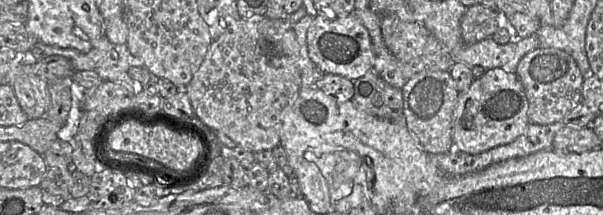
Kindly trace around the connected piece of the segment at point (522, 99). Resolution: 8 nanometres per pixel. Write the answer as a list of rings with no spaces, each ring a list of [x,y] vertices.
[[[500,68],[489,69],[480,78],[474,79],[466,91],[459,93],[453,112],[453,146],[468,154],[479,154],[511,143],[526,131],[528,124],[528,101],[516,73]]]

